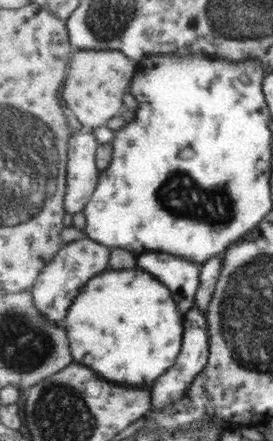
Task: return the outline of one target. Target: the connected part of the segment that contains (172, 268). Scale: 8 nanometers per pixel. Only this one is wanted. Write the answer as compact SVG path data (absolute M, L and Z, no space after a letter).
M157 251L144 253L137 258L138 268L157 276L157 280L169 286L182 315L186 316L196 304L202 266Z

